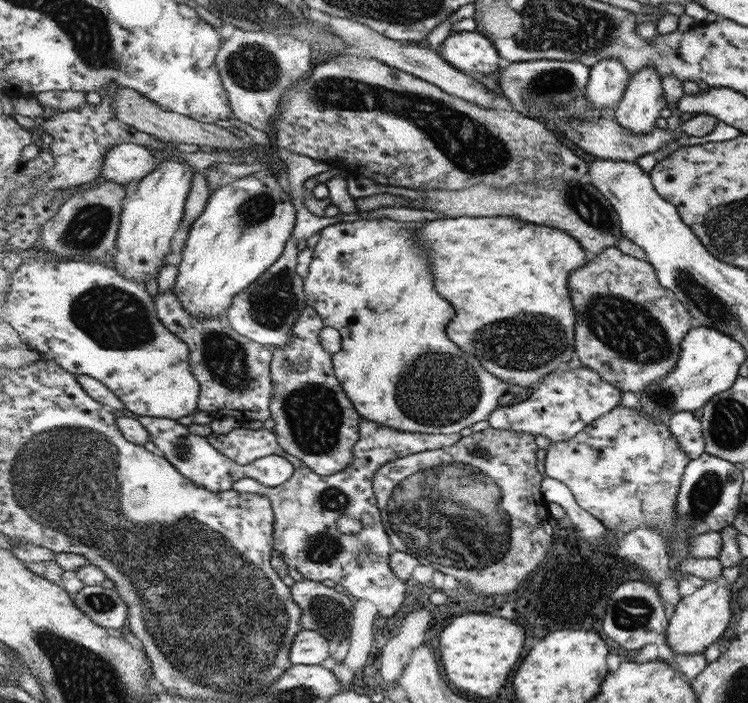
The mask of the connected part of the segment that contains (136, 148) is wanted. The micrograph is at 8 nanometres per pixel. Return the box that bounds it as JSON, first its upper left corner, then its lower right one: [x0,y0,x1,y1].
[104,144,158,186]

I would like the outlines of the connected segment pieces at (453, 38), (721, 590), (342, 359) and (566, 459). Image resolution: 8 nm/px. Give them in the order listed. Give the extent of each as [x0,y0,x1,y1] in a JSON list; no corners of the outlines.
[[438,30,506,76],[666,576,732,654],[305,218,510,434],[542,404,691,550]]

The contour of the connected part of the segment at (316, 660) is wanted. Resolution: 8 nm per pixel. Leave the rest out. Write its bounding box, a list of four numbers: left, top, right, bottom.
[290,630,330,665]

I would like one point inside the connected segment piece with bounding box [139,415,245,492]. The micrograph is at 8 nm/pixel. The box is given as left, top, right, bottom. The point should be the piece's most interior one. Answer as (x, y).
(197, 457)

